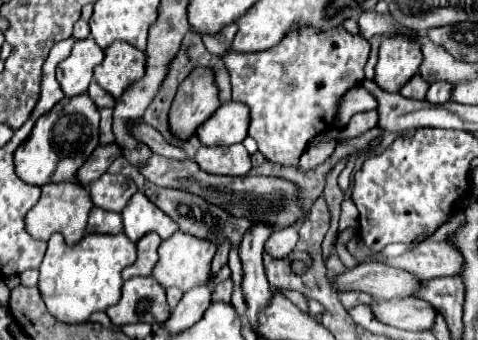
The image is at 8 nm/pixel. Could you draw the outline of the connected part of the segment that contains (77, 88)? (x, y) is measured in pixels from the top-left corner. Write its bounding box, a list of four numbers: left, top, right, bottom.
[56,37,104,97]

